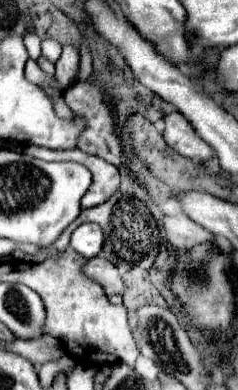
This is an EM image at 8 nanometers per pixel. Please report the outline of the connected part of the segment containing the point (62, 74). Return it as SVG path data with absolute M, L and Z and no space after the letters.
M64 46L62 56L56 62L56 80L58 80L60 90L66 90L68 86L72 86L76 82L78 62L80 62L78 48L76 46Z

